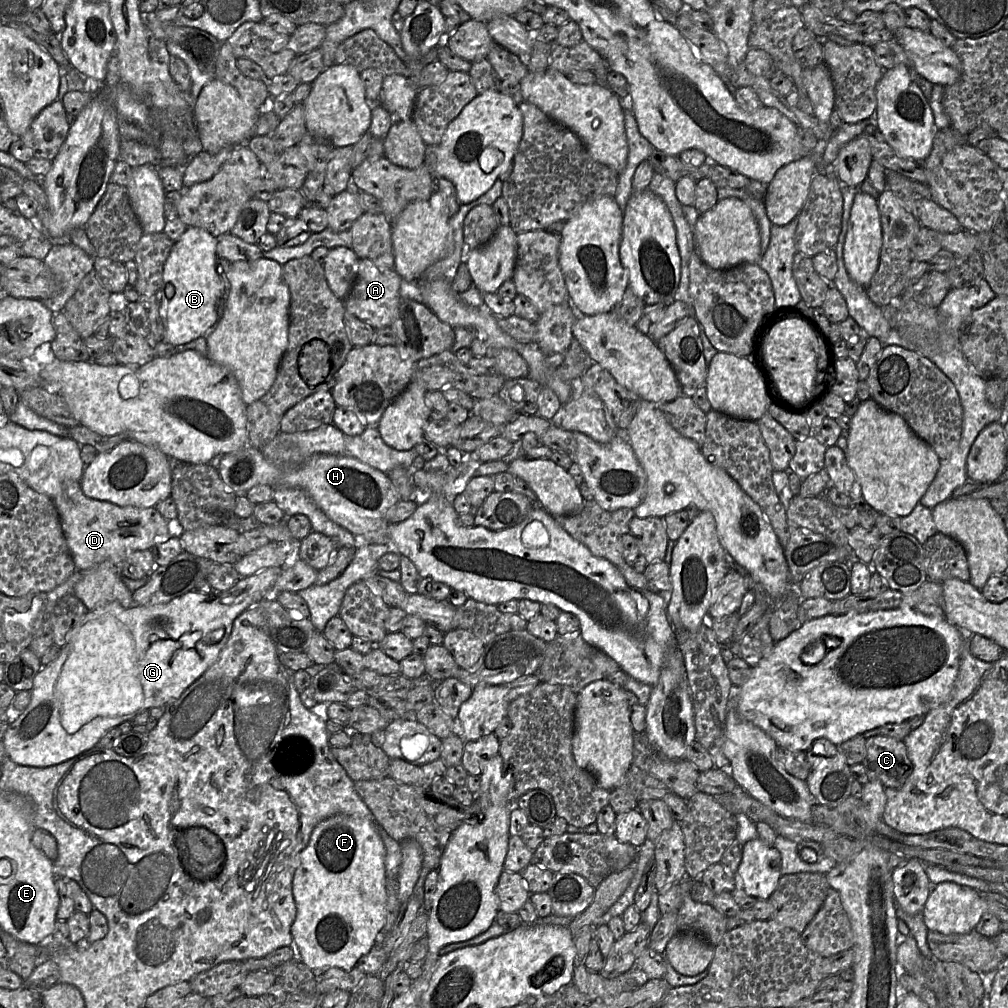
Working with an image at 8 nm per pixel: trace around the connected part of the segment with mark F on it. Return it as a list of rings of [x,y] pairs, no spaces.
[[[337,814],[314,827],[293,876],[296,916],[290,929],[297,958],[312,971],[317,973],[332,967],[349,971],[375,944],[376,935],[386,923],[385,855],[385,845],[372,819]]]

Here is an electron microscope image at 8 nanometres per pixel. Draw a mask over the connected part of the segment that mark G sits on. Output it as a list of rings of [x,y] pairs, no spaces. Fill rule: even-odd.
[[[283,567],[265,568],[251,576],[241,578],[232,588],[221,593],[205,595],[190,591],[166,604],[136,606],[134,608],[124,608],[119,602],[112,601],[89,611],[67,635],[67,642],[62,647],[59,657],[49,665],[42,667],[34,677],[30,703],[24,711],[16,713],[16,718],[9,724],[2,739],[7,758],[19,765],[32,767],[50,767],[60,764],[96,747],[108,730],[123,722],[130,721],[132,716],[141,709],[150,710],[178,699],[193,682],[217,661],[231,634],[234,620],[247,608],[260,603],[271,594],[271,589],[282,571]]]

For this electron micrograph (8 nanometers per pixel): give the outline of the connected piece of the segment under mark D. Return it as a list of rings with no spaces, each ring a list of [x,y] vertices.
[[[66,481],[62,492],[53,502],[60,516],[76,571],[87,571],[104,561],[121,565],[132,552],[150,549],[154,544],[173,537],[168,534],[168,520],[155,507],[118,506],[89,498],[83,493],[79,481]]]

